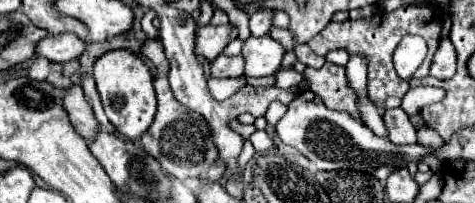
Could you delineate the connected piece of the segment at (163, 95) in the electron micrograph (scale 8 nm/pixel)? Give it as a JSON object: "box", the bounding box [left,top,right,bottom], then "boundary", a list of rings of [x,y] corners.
{"box":[142,39,214,181],"boundary":[[[148,39],[142,47],[142,55],[146,55],[158,69],[158,77],[154,79],[154,89],[158,97],[158,111],[156,117],[142,135],[142,145],[146,153],[150,153],[168,175],[174,175],[176,179],[184,181],[188,177],[200,177],[214,165],[214,145],[210,145],[210,131],[206,129],[206,121],[202,117],[190,113],[184,105],[178,105],[176,97],[170,91],[170,85],[166,81],[166,55],[162,53],[160,39]]]}

